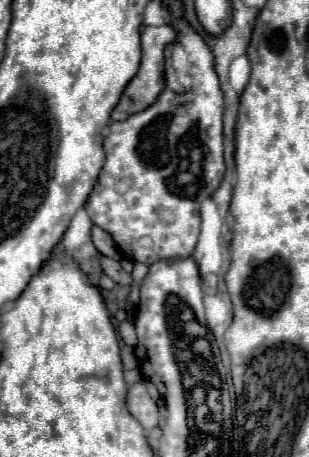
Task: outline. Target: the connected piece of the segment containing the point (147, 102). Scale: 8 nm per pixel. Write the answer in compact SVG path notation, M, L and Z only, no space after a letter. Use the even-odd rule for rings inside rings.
M160 25L160 27L144 27L142 31L142 61L140 61L140 69L134 75L134 79L126 85L126 89L122 91L122 97L116 105L116 109L112 111L112 121L124 121L128 115L138 113L146 107L150 107L162 93L162 89L166 87L164 81L164 47L168 43L174 43L176 33L172 29L172 25Z

